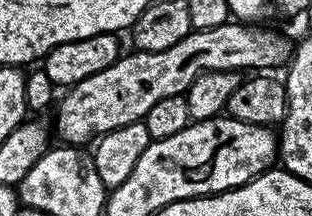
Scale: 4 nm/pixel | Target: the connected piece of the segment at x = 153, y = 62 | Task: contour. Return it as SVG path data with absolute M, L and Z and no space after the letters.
M230 20L218 28L206 28L205 30L193 30L178 44L170 48L162 48L162 52L150 52L149 50L133 49L132 54L125 53L110 68L82 80L77 86L71 87L64 99L59 99L56 110L56 126L54 122L54 134L61 143L83 147L91 143L100 135L110 132L114 128L122 128L126 124L143 122L146 112L158 104L158 100L166 100L166 96L187 95L190 84L198 80L204 72L222 72L223 70L239 70L241 72L272 72L275 66L287 67L292 61L294 49L293 39L288 39L284 34L275 34L272 30L262 30L258 24L245 24L239 20Z

